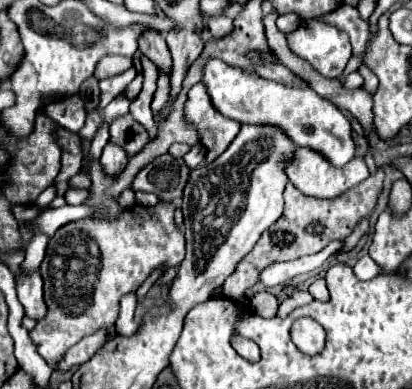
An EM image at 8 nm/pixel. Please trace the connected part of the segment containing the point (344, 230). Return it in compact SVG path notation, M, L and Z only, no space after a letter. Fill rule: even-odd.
M382 169L376 171L376 175L370 175L366 181L362 181L360 185L348 189L346 193L334 197L334 199L320 199L320 197L310 197L310 195L302 195L290 181L286 183L286 191L284 191L284 213L282 217L268 227L262 237L258 239L258 243L254 245L254 249L238 263L236 271L224 281L222 285L222 293L234 301L238 301L240 297L244 297L244 291L250 289L256 281L258 281L258 273L268 267L270 263L276 261L288 261L288 259L298 259L302 255L310 255L310 253L318 253L322 251L330 241L334 239L344 239L352 233L352 229L356 227L356 223L360 221L360 217L368 215L374 205L376 199L383 189L384 175Z

